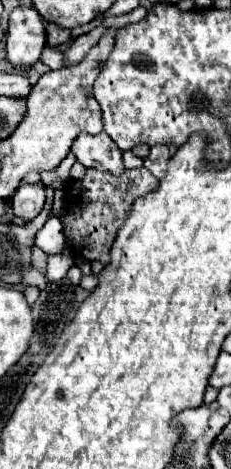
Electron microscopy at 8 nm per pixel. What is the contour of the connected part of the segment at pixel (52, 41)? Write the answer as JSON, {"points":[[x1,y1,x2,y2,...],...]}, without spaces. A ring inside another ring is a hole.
{"points":[[47,24,47,44,49,46,61,46,71,40,71,30,65,30,55,24]]}

